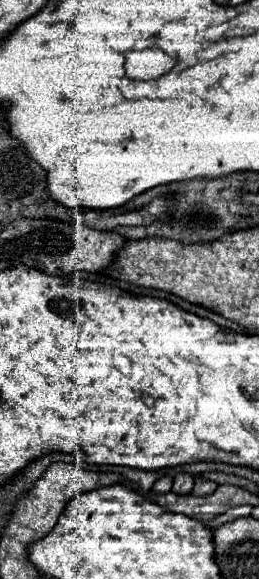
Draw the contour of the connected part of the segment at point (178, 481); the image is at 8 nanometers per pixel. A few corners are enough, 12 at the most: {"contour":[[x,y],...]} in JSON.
{"contour":[[180,472],[174,478],[174,494],[190,494],[194,478]]}

